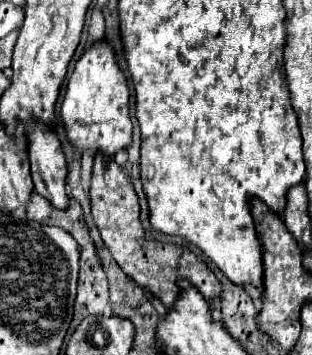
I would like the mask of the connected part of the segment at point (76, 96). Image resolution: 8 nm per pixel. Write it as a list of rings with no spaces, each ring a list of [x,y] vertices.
[[[101,38],[77,60],[75,72],[67,84],[67,92],[61,104],[61,118],[65,122],[69,142],[79,150],[91,148],[93,152],[103,152],[105,158],[111,158],[121,148],[127,148],[133,136],[129,96],[131,92],[127,78],[115,60],[115,50],[107,38]]]

